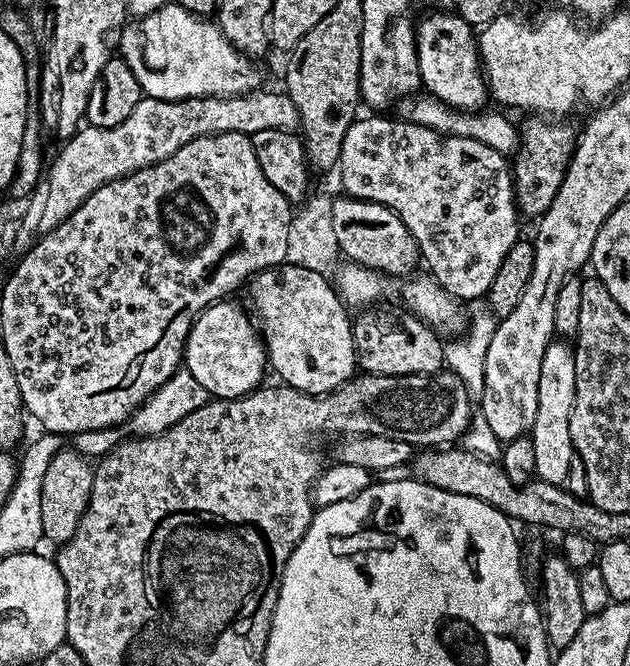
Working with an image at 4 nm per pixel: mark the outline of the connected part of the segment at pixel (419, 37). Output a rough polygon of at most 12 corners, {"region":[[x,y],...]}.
{"region":[[416,24],[423,91],[463,112],[490,93],[473,25]]}

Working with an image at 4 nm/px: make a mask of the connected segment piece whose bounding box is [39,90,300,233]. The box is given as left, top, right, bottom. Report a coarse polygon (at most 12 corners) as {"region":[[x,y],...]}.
{"region":[[287,91],[142,98],[81,127],[42,184],[39,231],[199,136],[300,128]]}

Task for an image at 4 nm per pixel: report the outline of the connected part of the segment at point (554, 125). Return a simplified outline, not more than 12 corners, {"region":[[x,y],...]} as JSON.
{"region":[[528,118],[514,156],[516,206],[539,218],[554,202],[577,129]]}

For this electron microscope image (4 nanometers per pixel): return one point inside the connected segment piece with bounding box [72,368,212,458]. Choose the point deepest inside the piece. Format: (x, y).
(181, 394)

